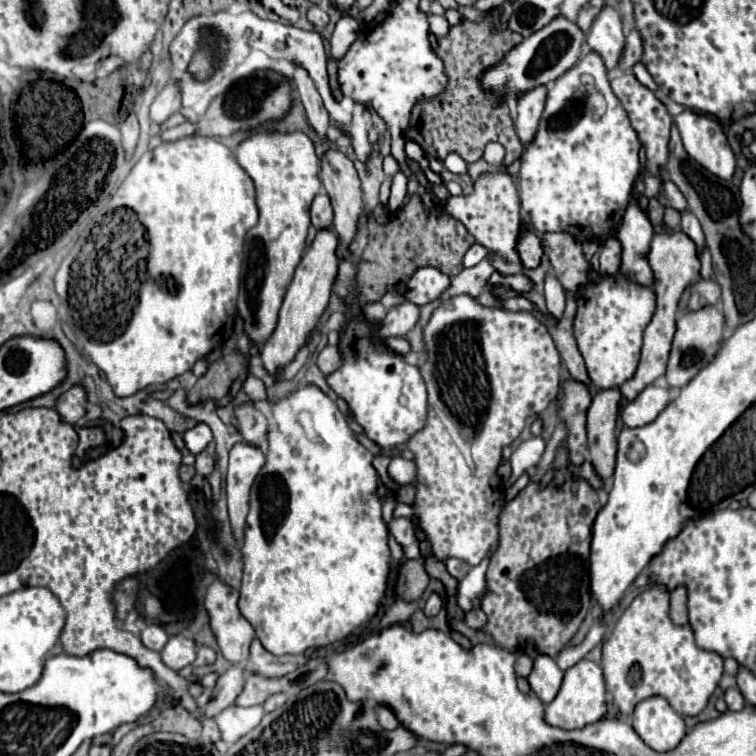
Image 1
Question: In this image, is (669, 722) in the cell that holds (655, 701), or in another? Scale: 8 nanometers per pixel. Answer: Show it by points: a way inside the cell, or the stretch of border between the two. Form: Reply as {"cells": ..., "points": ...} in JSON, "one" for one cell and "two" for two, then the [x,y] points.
{"cells":"one","points":[[661,714]]}

